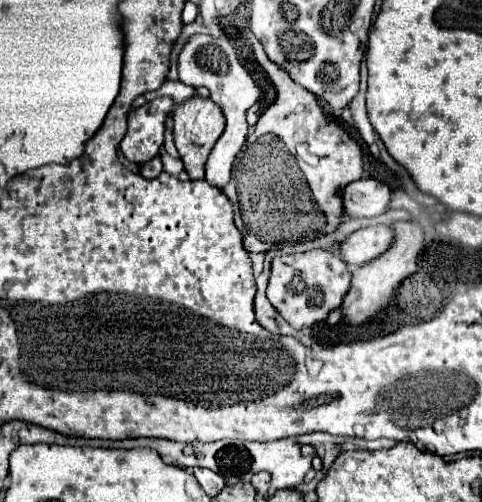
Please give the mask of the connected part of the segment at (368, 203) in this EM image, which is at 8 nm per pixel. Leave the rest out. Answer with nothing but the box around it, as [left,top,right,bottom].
[341,178,391,218]

